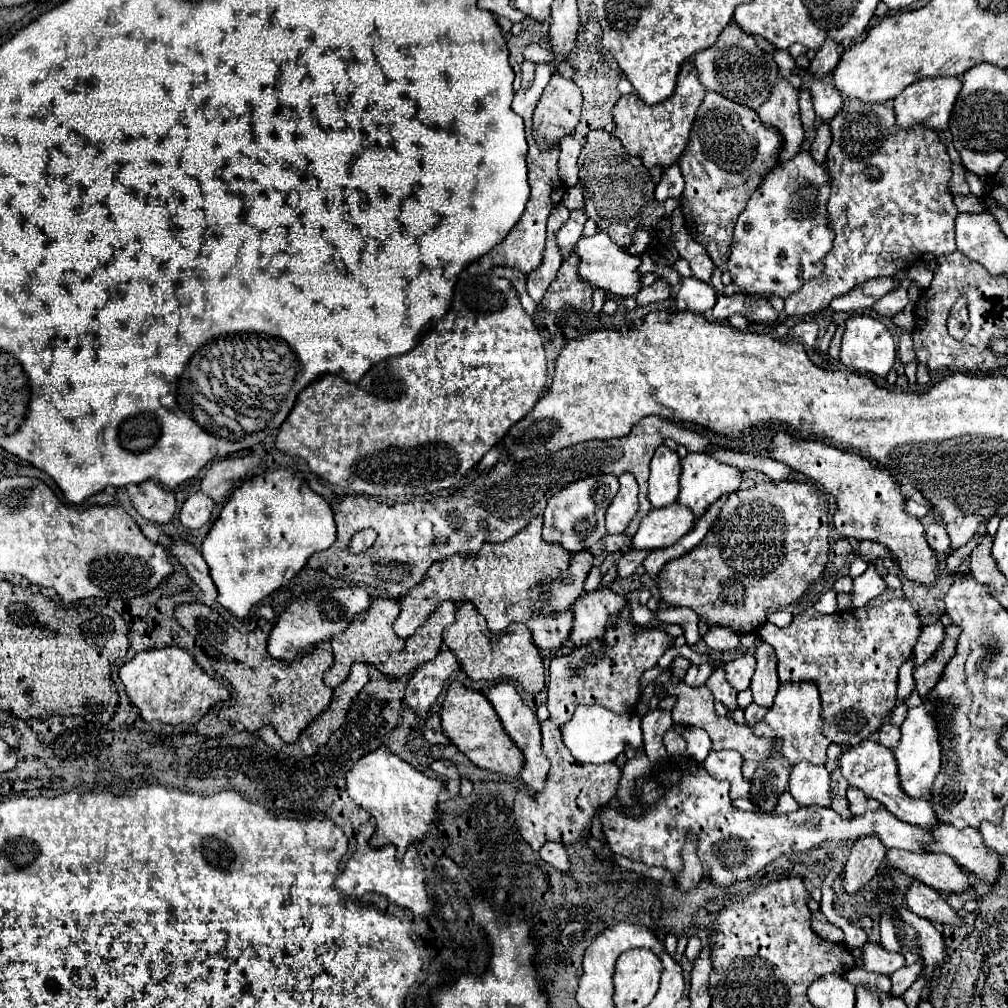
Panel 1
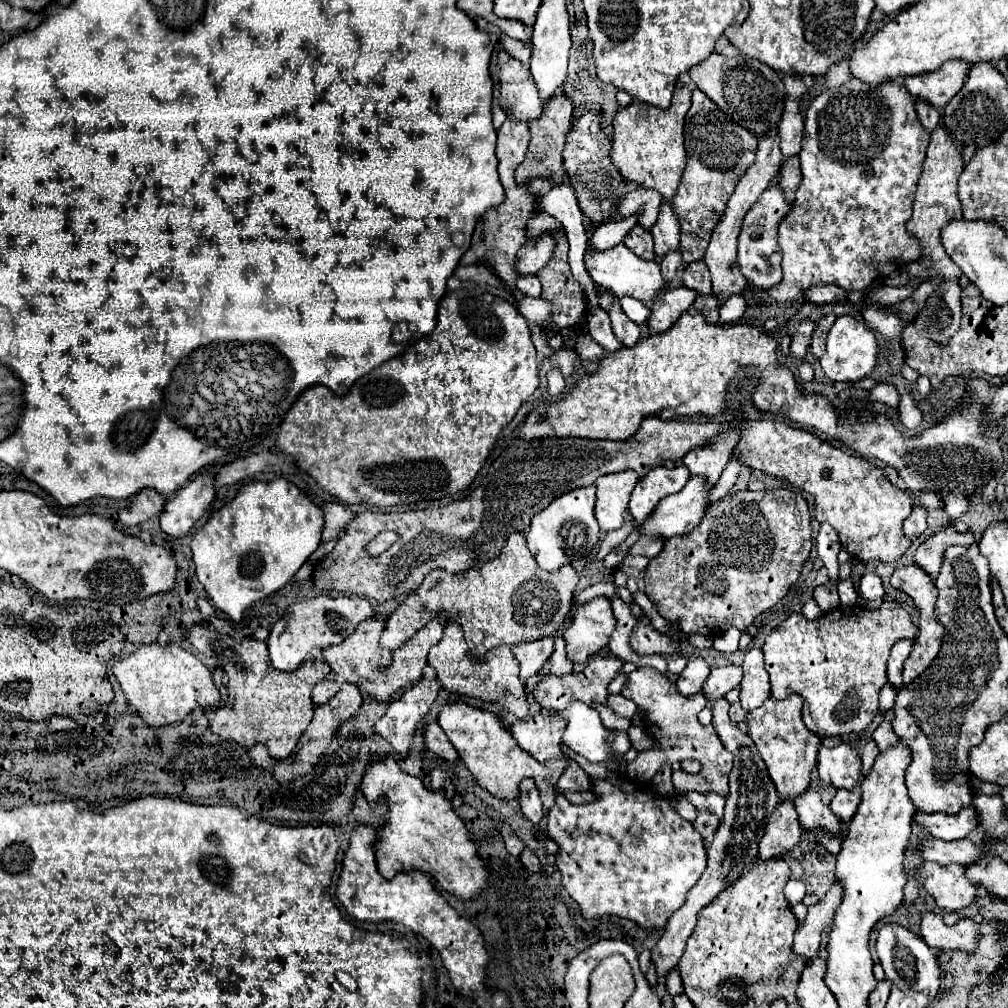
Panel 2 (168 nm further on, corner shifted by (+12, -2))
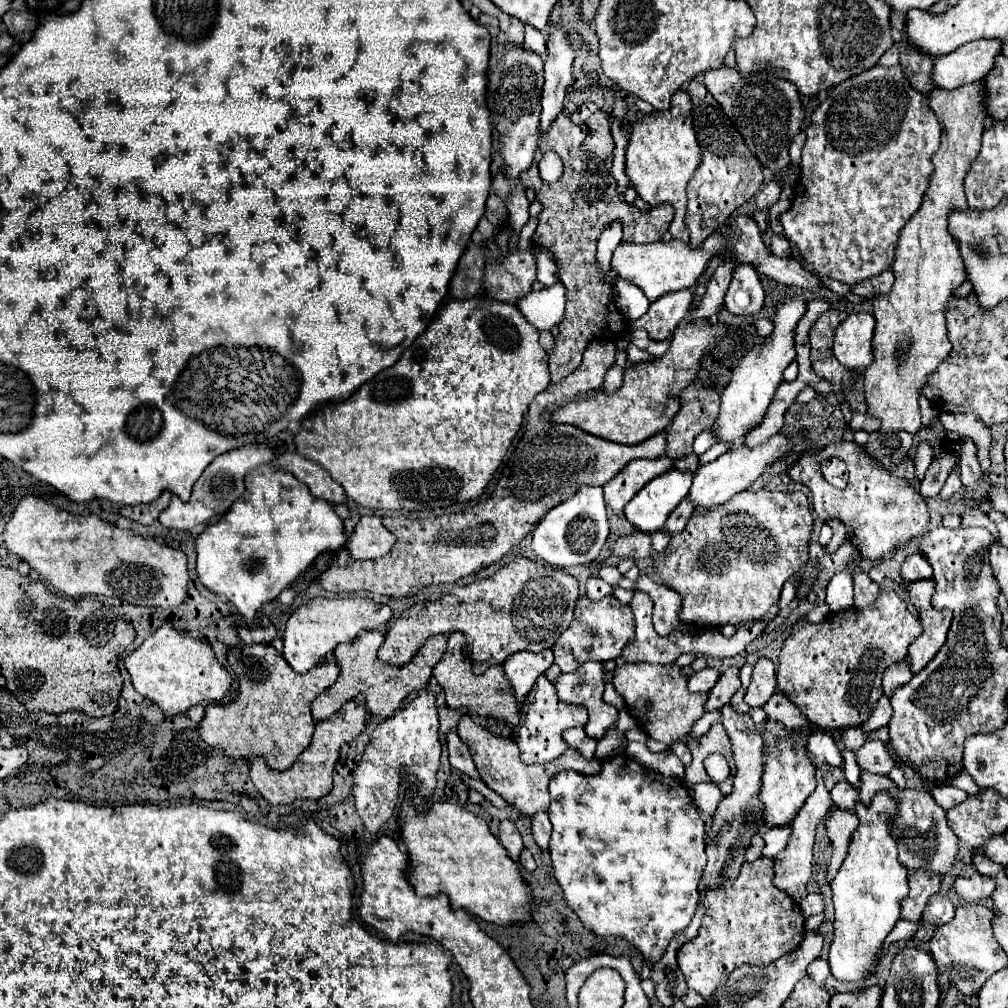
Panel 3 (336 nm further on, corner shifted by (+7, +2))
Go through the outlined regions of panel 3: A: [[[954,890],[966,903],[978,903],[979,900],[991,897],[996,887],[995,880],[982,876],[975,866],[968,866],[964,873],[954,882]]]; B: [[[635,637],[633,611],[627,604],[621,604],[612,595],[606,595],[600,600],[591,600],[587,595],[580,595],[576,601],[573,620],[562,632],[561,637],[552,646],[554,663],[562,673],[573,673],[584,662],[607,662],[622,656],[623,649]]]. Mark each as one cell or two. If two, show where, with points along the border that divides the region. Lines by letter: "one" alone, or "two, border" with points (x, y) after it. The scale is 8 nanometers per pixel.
A: one
B: one

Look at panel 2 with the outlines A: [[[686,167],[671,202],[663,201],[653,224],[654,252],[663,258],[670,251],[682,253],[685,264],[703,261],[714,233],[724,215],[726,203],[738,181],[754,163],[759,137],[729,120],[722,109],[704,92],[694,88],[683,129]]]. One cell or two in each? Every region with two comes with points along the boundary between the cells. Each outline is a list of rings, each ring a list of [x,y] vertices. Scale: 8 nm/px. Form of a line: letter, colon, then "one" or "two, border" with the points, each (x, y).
A: two, border (670, 202), (669, 204), (680, 227), (679, 250)

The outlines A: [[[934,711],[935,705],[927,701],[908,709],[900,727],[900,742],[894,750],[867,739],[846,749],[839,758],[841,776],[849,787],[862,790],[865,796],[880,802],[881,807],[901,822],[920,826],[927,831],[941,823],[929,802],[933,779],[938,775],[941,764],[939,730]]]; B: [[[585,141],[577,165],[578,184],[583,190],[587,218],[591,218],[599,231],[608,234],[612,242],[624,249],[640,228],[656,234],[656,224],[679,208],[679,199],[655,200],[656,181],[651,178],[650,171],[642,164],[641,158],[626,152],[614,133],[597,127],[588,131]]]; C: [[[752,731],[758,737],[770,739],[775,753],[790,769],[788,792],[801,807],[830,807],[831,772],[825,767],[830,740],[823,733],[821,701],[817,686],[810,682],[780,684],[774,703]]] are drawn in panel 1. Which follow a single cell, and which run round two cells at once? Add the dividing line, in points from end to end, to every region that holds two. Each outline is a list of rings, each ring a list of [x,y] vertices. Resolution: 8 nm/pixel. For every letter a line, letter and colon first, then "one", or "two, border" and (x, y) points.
A: two, border (893, 750), (892, 756), (895, 760), (896, 780), (899, 787), (910, 797), (928, 799)
B: one
C: two, border (790, 766), (802, 760), (809, 760), (816, 765), (824, 766)

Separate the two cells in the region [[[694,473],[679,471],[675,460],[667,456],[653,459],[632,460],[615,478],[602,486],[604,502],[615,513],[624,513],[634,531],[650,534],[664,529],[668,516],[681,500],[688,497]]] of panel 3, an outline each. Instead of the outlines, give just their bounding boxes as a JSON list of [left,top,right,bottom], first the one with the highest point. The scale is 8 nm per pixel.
[[602,456,676,513],[623,470,694,534]]

